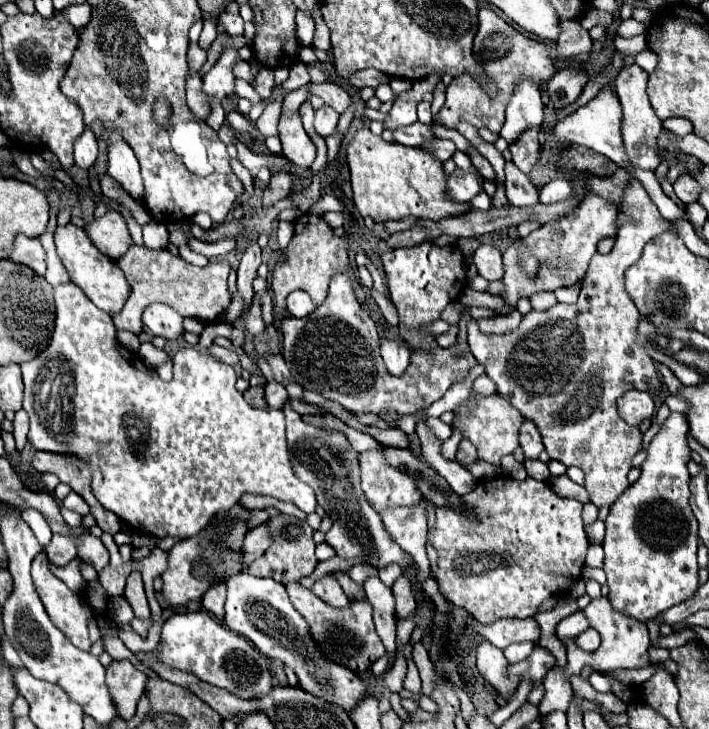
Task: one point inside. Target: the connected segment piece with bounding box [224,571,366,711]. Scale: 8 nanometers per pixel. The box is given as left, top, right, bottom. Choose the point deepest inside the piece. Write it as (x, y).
(259, 609)

